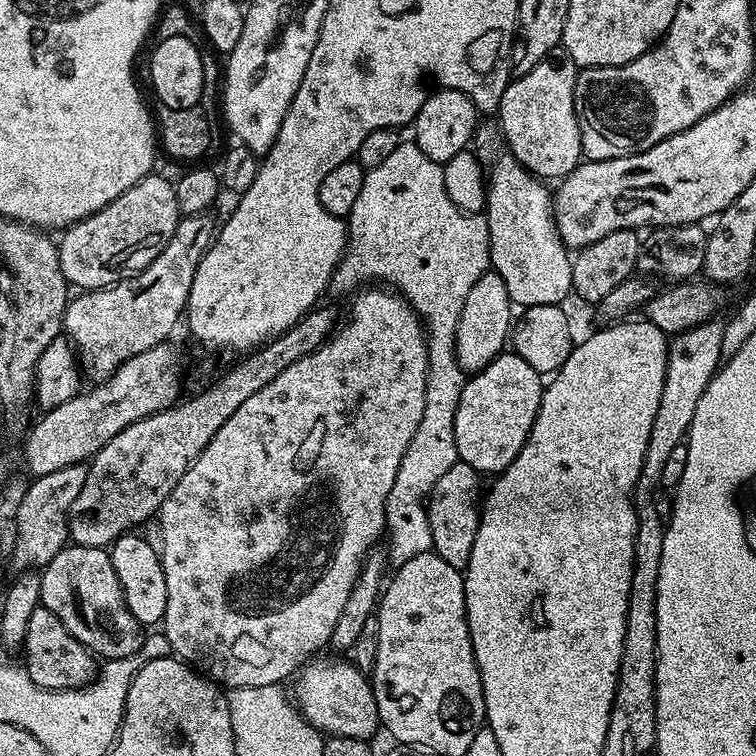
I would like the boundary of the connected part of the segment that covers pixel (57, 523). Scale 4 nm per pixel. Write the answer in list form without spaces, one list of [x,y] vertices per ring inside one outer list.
[[[87,463],[62,466],[62,470],[35,477],[29,483],[16,518],[18,538],[10,559],[10,564],[16,570],[43,570],[52,561],[54,554],[61,552],[69,543],[70,506],[74,506],[74,498],[78,498],[78,493],[82,491],[87,473]]]

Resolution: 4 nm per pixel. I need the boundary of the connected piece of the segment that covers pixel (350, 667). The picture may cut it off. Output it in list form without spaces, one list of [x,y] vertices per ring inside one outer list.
[[[309,659],[295,677],[297,680],[294,703],[297,709],[322,734],[371,741],[376,728],[378,732],[381,727],[381,722],[378,702],[372,693],[369,677],[359,672],[355,664],[347,659],[320,659]]]

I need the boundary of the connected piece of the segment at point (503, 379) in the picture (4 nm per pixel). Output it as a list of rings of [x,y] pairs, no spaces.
[[[504,350],[480,372],[464,382],[462,398],[458,398],[458,414],[454,414],[456,454],[479,474],[503,472],[522,450],[534,426],[546,384],[540,373],[512,350]]]

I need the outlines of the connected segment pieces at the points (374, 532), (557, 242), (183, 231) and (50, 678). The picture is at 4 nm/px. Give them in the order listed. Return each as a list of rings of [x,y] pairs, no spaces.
[[[380,286],[365,287],[363,290],[357,291],[351,299],[352,298],[352,309],[348,312],[349,324],[346,325],[345,328],[343,325],[335,335],[325,340],[324,343],[321,344],[316,351],[311,352],[309,356],[306,358],[298,358],[298,362],[286,366],[286,370],[282,370],[282,374],[278,374],[278,378],[274,378],[274,382],[269,382],[267,386],[262,386],[262,390],[258,390],[258,394],[254,394],[246,402],[242,402],[242,406],[238,406],[238,410],[234,410],[234,414],[230,414],[230,418],[223,424],[222,430],[218,430],[218,434],[214,434],[214,438],[210,438],[206,450],[202,450],[202,454],[198,454],[198,458],[188,467],[186,474],[182,474],[178,486],[174,486],[174,490],[170,490],[170,494],[162,502],[158,513],[158,521],[160,520],[158,551],[160,554],[160,565],[162,565],[164,573],[166,574],[166,614],[162,621],[162,630],[170,642],[173,653],[175,653],[179,659],[183,660],[185,664],[199,670],[203,675],[211,678],[217,685],[223,686],[225,689],[241,688],[242,686],[270,686],[271,684],[280,684],[284,682],[284,679],[286,679],[288,675],[291,677],[305,661],[315,657],[317,653],[319,653],[316,652],[319,648],[325,647],[327,649],[329,647],[332,635],[334,634],[334,625],[342,615],[342,609],[346,607],[346,598],[350,598],[350,590],[354,590],[356,579],[360,573],[360,567],[364,565],[364,557],[373,551],[375,544],[372,543],[374,543],[379,536],[381,539],[382,533],[385,531],[384,507],[386,506],[386,498],[390,494],[390,486],[394,486],[394,474],[398,474],[398,466],[402,466],[402,454],[406,454],[406,446],[410,446],[410,438],[414,438],[414,430],[418,430],[418,422],[422,422],[422,406],[426,406],[428,342],[420,317],[417,316],[414,309],[408,305],[407,300],[405,300],[403,296],[397,294],[395,291],[385,290]]]
[[[481,123],[476,129],[474,149],[486,161],[486,195],[484,198],[483,216],[488,220],[490,230],[490,265],[491,271],[499,274],[509,291],[513,305],[521,309],[547,304],[563,305],[572,290],[572,256],[570,249],[556,229],[556,215],[552,213],[553,193],[543,179],[532,175],[523,168],[508,151],[499,127]]]
[[[211,211],[199,212],[193,216],[181,215],[178,226],[166,242],[166,246],[141,272],[128,276],[108,288],[84,290],[73,295],[68,301],[68,309],[64,311],[63,335],[71,340],[77,353],[83,371],[93,376],[93,381],[99,382],[113,376],[134,354],[142,354],[142,350],[150,350],[154,346],[165,343],[168,336],[176,328],[176,323],[181,323],[188,307],[190,282],[194,282],[194,270],[198,270],[198,262],[204,256],[205,250],[212,244],[212,237],[217,231],[217,221],[212,221]]]
[[[43,606],[34,610],[34,615],[26,626],[22,652],[28,655],[26,669],[30,678],[41,688],[48,688],[51,691],[86,687],[98,671],[93,653],[84,648],[82,642],[78,642],[78,638],[74,638],[70,630],[66,630],[66,626],[62,626],[62,622],[58,622],[58,618],[54,618],[54,614],[50,614],[50,610]]]

